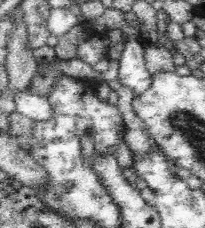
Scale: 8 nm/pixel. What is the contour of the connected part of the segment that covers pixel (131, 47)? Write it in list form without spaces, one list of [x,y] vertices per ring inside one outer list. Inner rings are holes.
[[[138,33],[137,39],[129,37],[125,40],[118,60],[118,81],[130,87],[134,95],[143,92],[151,84],[152,73],[146,68],[144,60],[145,48],[146,43]]]

